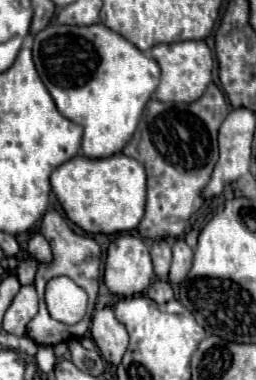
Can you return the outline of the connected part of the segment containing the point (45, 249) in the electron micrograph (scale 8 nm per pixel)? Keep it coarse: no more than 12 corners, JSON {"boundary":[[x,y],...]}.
{"boundary":[[41,233],[29,239],[27,255],[37,263],[53,261],[51,245]]}

